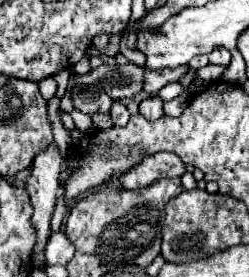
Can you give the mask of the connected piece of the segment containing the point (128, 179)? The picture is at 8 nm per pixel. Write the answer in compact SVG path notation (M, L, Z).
M161 152L155 156L147 156L139 168L133 168L127 172L127 176L121 176L119 182L125 190L139 190L145 186L151 186L157 180L163 178L179 178L185 172L185 164L169 152Z

